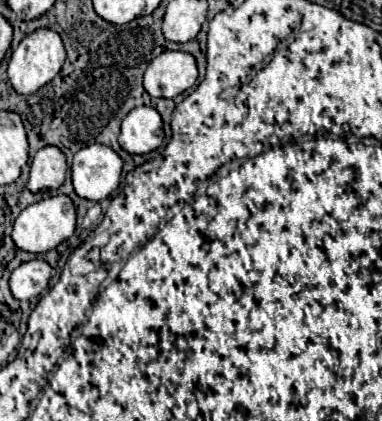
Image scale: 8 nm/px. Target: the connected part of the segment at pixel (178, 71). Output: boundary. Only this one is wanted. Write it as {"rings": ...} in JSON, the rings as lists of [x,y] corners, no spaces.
{"rings":[[[164,51],[148,65],[144,73],[144,89],[152,97],[176,97],[188,91],[198,77],[196,59],[182,51]]]}

